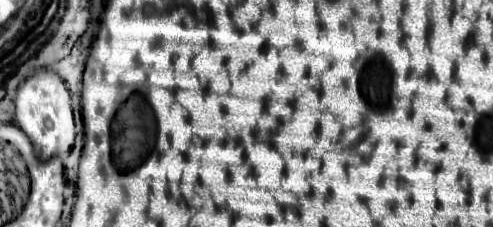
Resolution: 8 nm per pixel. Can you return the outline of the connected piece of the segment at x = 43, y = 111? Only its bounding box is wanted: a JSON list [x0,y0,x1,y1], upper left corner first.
[16,70,76,160]

